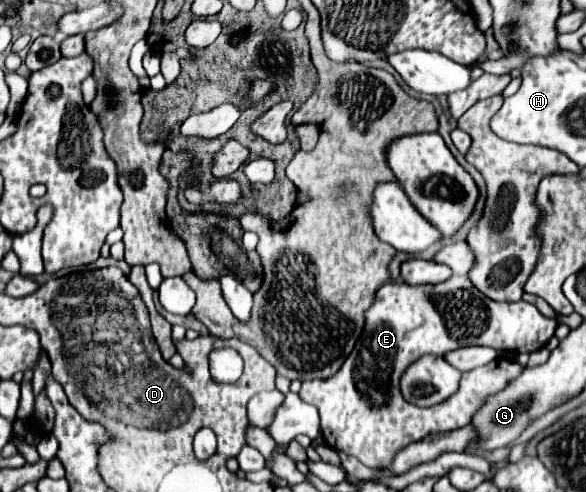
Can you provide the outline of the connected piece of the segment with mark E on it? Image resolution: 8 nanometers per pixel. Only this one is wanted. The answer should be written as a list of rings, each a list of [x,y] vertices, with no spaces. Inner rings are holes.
[[[457,275],[449,277],[445,283],[439,283],[439,285],[407,285],[403,281],[389,283],[377,291],[375,303],[365,313],[365,317],[367,317],[365,331],[363,331],[361,339],[357,341],[353,353],[343,363],[343,367],[329,379],[303,381],[299,397],[305,403],[311,403],[319,409],[321,433],[323,433],[325,445],[339,453],[359,459],[367,467],[389,465],[395,451],[403,449],[405,445],[409,445],[413,441],[423,439],[429,433],[453,431],[453,429],[469,425],[473,413],[483,403],[483,399],[489,393],[501,391],[523,369],[516,360],[505,359],[505,357],[495,359],[489,365],[463,373],[459,393],[451,395],[441,405],[423,409],[423,407],[407,403],[399,389],[401,375],[403,375],[405,367],[409,367],[409,363],[415,363],[421,355],[445,355],[447,351],[467,347],[467,345],[485,345],[485,347],[493,347],[499,351],[515,351],[515,353],[537,351],[555,335],[555,329],[559,325],[557,319],[543,317],[537,311],[537,307],[531,303],[525,303],[525,301],[499,303],[499,301],[487,299],[481,291],[477,291],[469,283],[469,277],[457,277]]]

